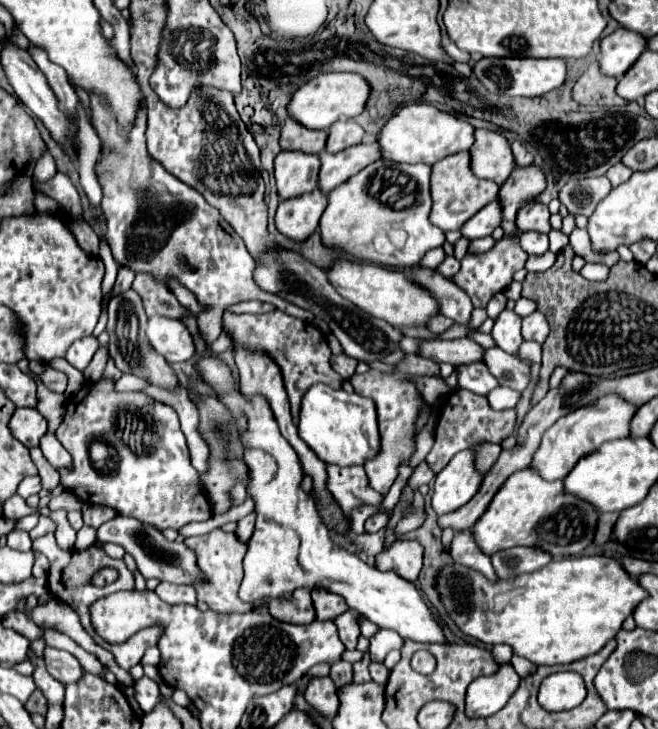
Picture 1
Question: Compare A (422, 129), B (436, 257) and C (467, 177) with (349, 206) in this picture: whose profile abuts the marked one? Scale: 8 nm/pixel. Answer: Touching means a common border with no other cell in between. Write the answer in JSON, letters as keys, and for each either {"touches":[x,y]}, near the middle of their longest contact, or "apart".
{"A":{"touches":[404,162]},"B":{"touches":[427,252]},"C":{"touches":[431,203]}}

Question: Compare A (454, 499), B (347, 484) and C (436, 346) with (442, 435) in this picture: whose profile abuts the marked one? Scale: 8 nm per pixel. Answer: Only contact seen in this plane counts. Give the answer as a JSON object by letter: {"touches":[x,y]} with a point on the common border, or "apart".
{"A":{"touches":[451,458]},"B":"apart","C":"apart"}

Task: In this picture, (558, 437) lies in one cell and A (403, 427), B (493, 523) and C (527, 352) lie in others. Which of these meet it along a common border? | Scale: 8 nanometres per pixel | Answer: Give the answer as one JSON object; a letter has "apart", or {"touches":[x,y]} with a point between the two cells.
{"A":"apart","B":{"touches":[542,477]},"C":"apart"}

